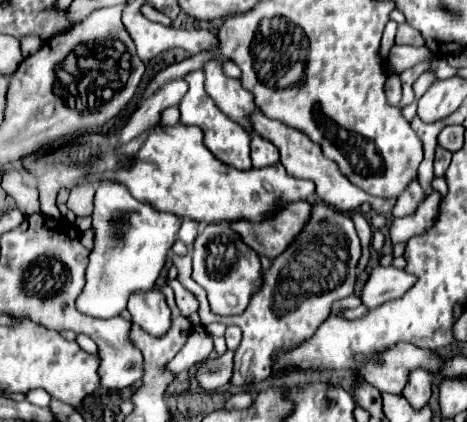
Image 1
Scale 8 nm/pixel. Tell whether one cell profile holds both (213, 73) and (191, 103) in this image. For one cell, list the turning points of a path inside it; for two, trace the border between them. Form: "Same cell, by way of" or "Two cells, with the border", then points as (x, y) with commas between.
Two cells, with the border (201, 70), (205, 78), (204, 88), (208, 96), (214, 100), (216, 106), (226, 116), (235, 120), (235, 123), (241, 124), (247, 131), (252, 131)

